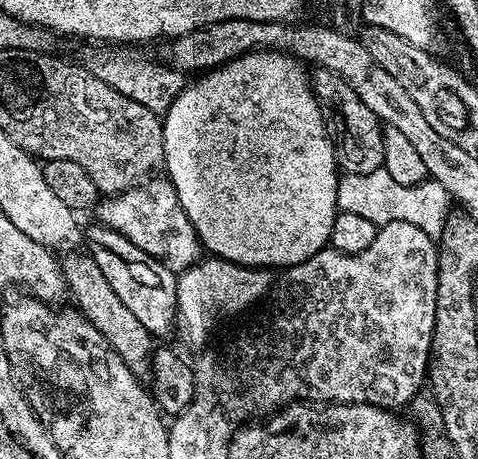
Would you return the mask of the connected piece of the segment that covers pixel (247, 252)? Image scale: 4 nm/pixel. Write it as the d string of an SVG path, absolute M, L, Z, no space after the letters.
M264 51L245 53L224 65L224 72L217 69L206 72L194 85L189 85L163 113L163 169L166 169L167 180L175 187L179 203L191 219L202 246L209 249L214 258L230 261L235 265L245 265L251 269L274 271L288 270L295 265L302 265L307 259L321 252L330 244L332 227L339 212L337 205L337 184L339 182L339 153L331 136L331 129L321 129L321 113L313 105L313 86L310 74L305 73L306 66L294 56L282 51Z

